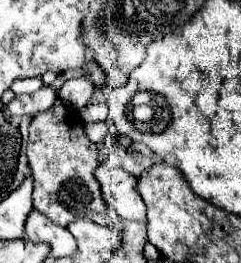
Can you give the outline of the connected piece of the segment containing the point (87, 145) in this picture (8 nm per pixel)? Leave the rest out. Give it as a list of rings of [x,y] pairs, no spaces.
[[[57,99],[53,109],[37,113],[29,125],[27,157],[35,179],[33,207],[61,227],[67,227],[75,219],[87,217],[99,225],[107,225],[123,233],[123,219],[117,217],[109,205],[105,205],[101,185],[95,179],[95,169],[99,165],[97,145],[87,139],[83,123],[73,117],[79,115]]]

